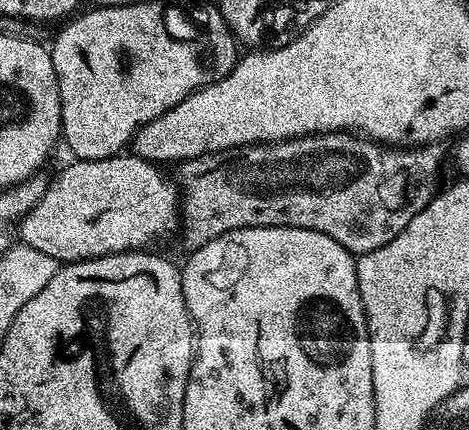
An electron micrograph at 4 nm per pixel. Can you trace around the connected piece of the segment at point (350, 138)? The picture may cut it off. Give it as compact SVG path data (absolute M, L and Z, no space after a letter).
M325 132L321 136L298 136L295 140L280 140L274 144L257 144L246 148L230 148L228 152L210 152L208 156L198 156L182 161L178 165L178 187L181 189L181 233L187 250L205 246L213 238L238 228L304 228L317 230L317 234L329 234L333 242L345 246L345 250L358 258L393 242L405 226L437 194L435 183L439 180L439 152L435 146L383 146L374 140L360 138L349 132Z

